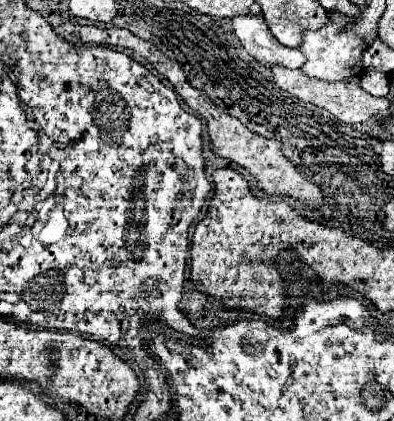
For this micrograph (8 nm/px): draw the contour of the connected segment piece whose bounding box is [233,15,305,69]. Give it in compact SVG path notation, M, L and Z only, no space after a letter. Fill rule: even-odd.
M239 15L233 19L233 31L243 43L247 53L263 65L283 65L289 69L299 69L305 57L299 49L289 49L271 35L263 15Z

